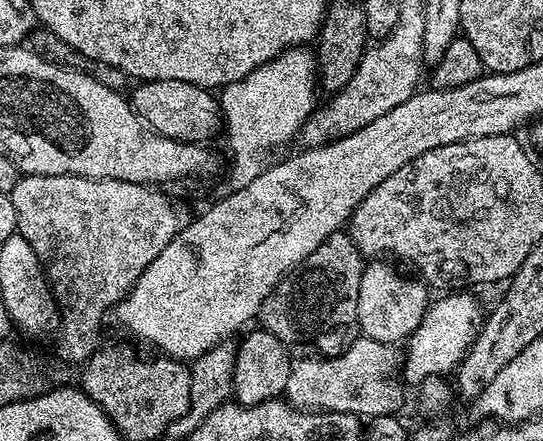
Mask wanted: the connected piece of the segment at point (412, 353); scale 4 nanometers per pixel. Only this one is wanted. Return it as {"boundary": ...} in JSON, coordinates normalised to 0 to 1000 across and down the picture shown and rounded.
{"boundary":[[[820,669],[807,687],[792,685],[777,732],[750,771],[753,789],[744,789],[744,857],[781,864],[797,853],[818,853],[818,841],[832,844],[869,785],[888,730],[890,703],[871,669]]]}

